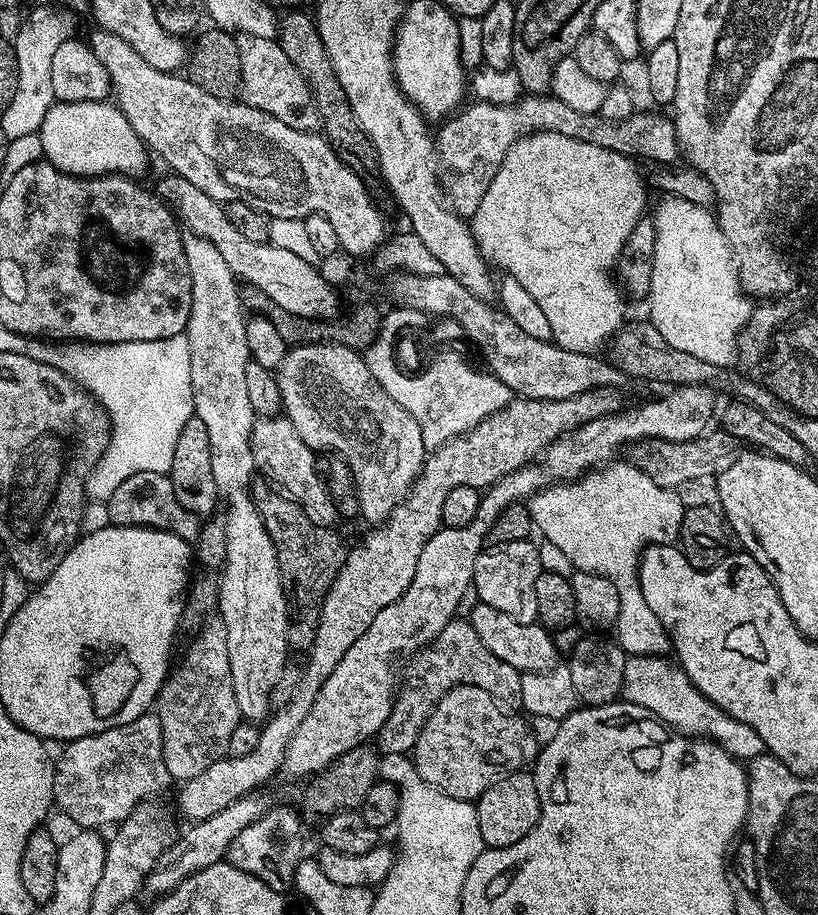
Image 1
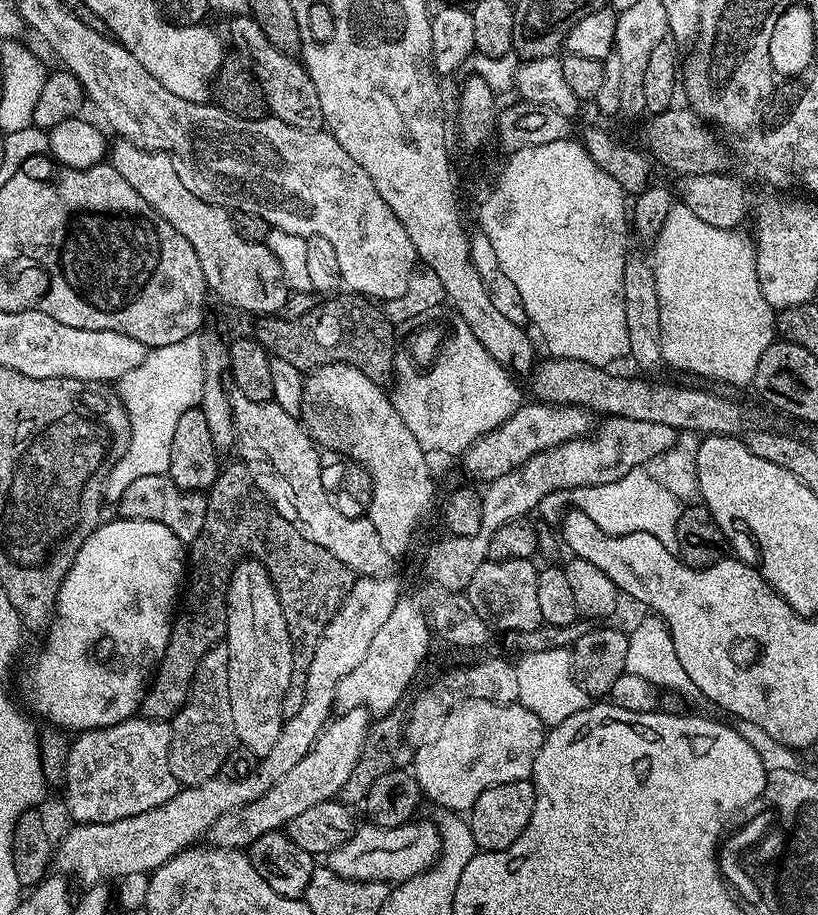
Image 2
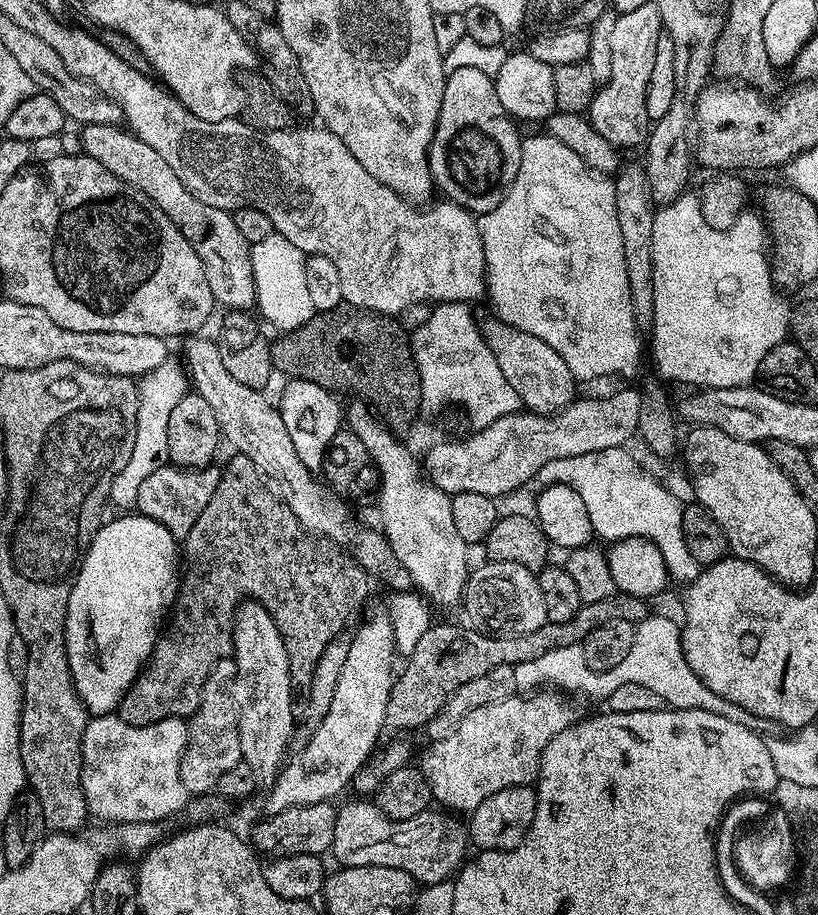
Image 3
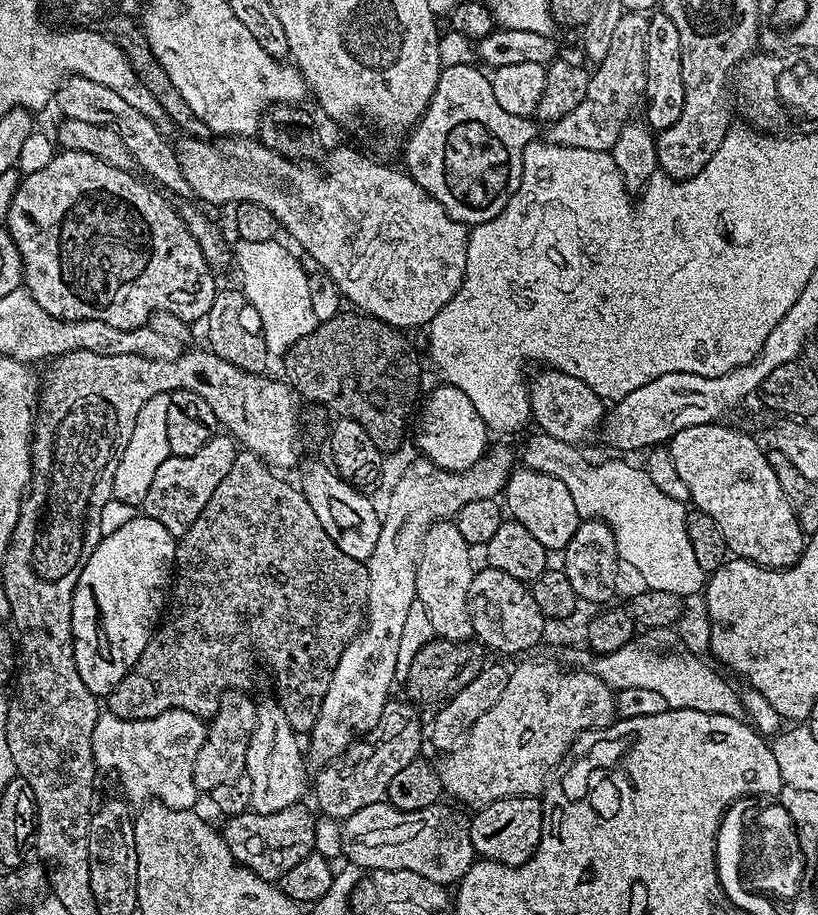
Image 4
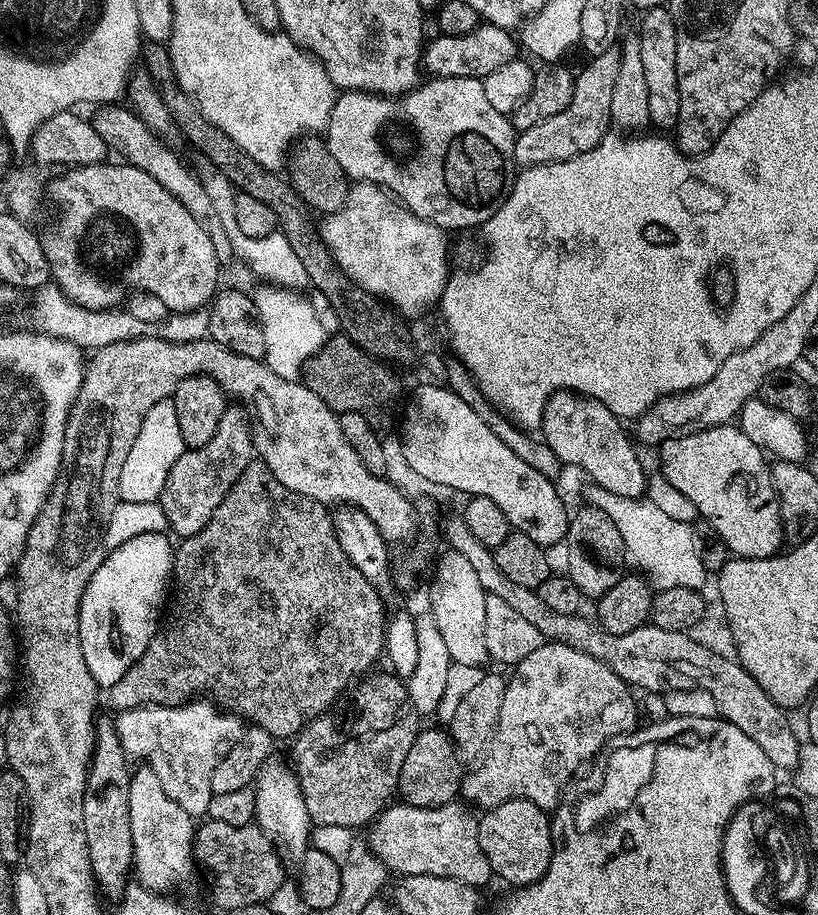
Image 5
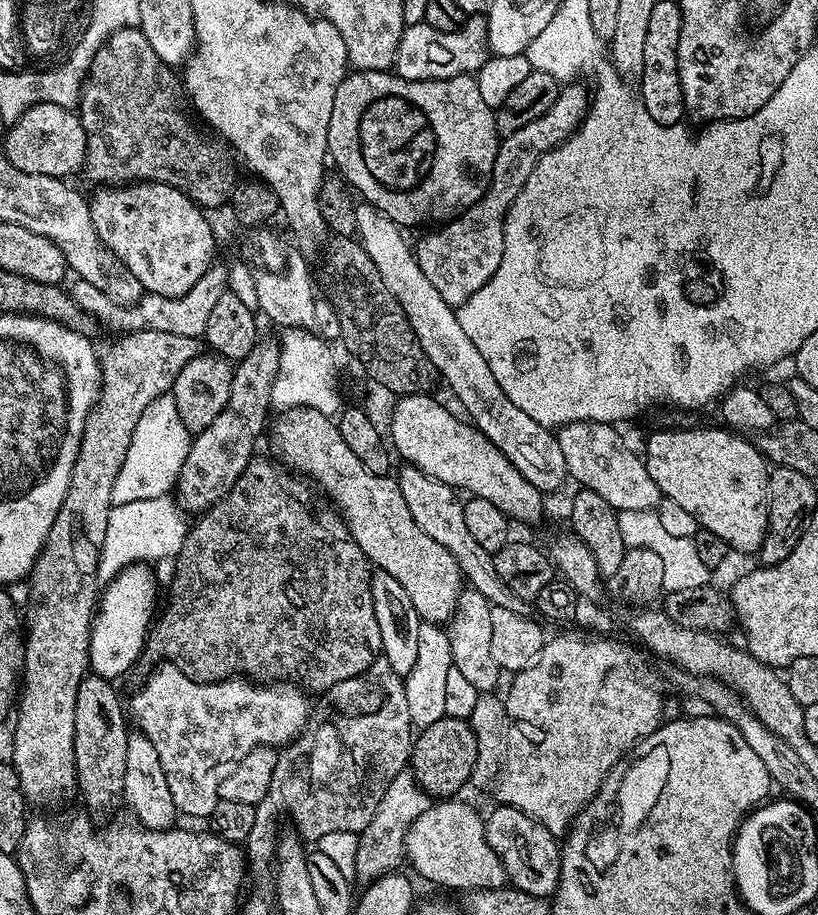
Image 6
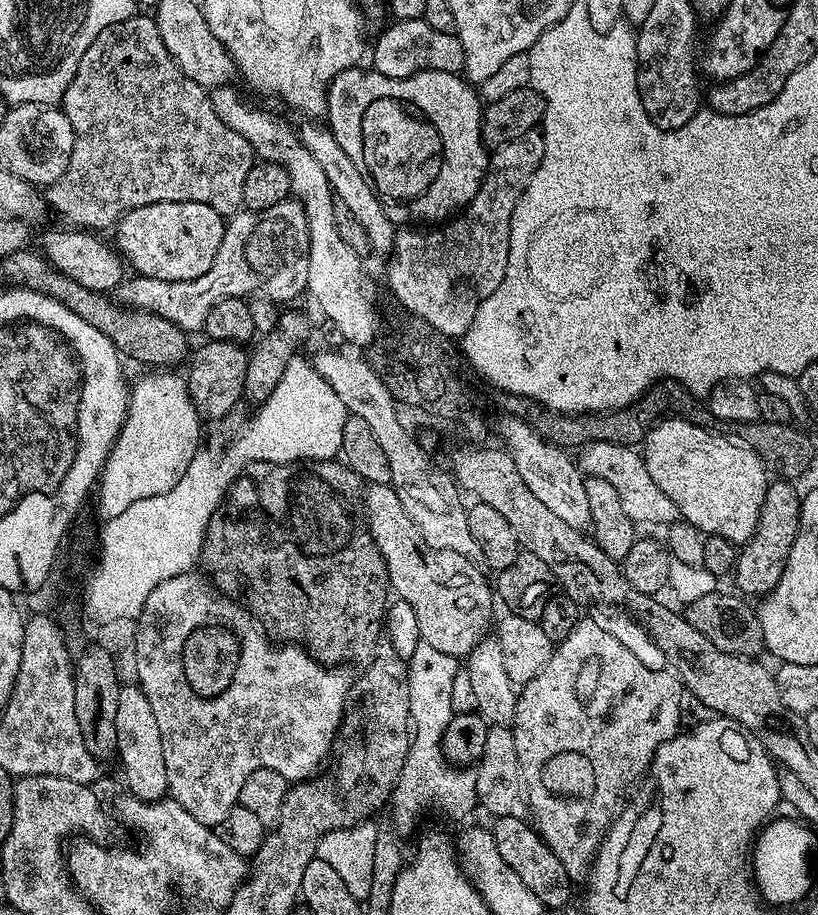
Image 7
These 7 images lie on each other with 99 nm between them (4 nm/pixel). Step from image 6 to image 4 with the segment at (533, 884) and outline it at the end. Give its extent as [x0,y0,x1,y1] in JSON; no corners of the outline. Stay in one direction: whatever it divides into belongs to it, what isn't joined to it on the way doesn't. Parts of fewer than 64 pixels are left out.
[469,796,542,866]

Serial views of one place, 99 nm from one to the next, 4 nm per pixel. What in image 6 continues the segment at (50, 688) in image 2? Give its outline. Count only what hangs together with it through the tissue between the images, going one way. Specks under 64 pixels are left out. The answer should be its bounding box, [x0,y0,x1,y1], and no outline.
[88,563,156,681]

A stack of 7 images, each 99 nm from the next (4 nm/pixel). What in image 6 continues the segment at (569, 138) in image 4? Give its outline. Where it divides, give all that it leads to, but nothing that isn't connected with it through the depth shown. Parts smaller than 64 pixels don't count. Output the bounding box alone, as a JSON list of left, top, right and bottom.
[414,82,590,306]

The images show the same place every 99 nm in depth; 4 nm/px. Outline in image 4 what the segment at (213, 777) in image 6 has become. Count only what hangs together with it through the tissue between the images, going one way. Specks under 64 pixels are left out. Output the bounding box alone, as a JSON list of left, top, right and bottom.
[94,709,208,810]

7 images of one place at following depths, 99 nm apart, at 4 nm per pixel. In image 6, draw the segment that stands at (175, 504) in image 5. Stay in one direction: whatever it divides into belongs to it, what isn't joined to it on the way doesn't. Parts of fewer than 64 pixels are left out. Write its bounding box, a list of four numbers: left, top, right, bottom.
[174,336,281,514]

